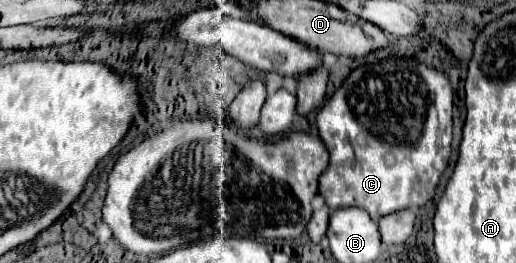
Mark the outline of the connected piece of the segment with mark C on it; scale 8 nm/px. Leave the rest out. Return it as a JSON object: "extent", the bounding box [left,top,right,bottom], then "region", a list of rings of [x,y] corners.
{"extent":[316,59,453,219],"region":[[[388,59],[378,65],[366,65],[356,69],[316,117],[318,135],[330,151],[330,165],[320,177],[320,195],[324,197],[326,205],[332,211],[356,205],[366,209],[372,219],[380,219],[392,211],[408,207],[416,209],[426,205],[434,197],[434,191],[452,154],[453,108],[450,81],[444,73],[438,73],[436,69],[418,65],[408,59]]]}

